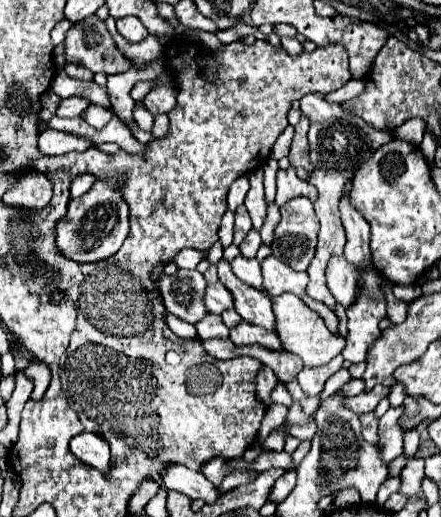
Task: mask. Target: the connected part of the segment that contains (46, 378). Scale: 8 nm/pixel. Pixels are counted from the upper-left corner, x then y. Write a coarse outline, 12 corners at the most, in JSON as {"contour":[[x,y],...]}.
{"contour":[[45,363],[25,367],[33,381],[33,399],[41,399],[49,387],[51,373]]}

